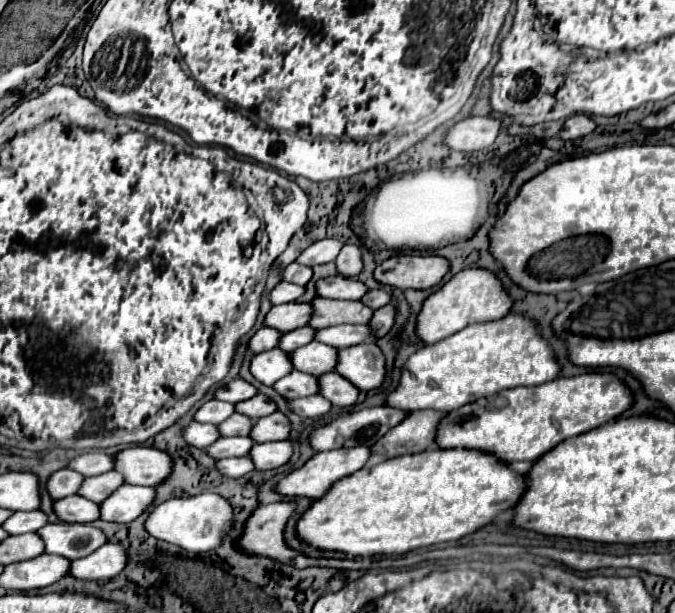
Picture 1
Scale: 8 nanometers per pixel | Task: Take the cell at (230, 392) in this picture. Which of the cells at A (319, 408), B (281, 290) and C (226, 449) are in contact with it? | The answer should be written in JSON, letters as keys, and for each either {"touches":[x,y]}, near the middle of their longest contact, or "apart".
{"A":"apart","B":"apart","C":"apart"}

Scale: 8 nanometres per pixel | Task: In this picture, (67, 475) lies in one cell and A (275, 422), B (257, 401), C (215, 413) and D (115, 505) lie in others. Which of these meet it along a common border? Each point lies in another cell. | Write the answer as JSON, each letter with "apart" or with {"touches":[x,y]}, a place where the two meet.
{"A":"apart","B":"apart","C":"apart","D":"apart"}

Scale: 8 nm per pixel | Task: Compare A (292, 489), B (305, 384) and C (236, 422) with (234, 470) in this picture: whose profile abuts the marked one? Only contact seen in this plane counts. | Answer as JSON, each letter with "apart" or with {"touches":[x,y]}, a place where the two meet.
{"A":"apart","B":"apart","C":"apart"}

